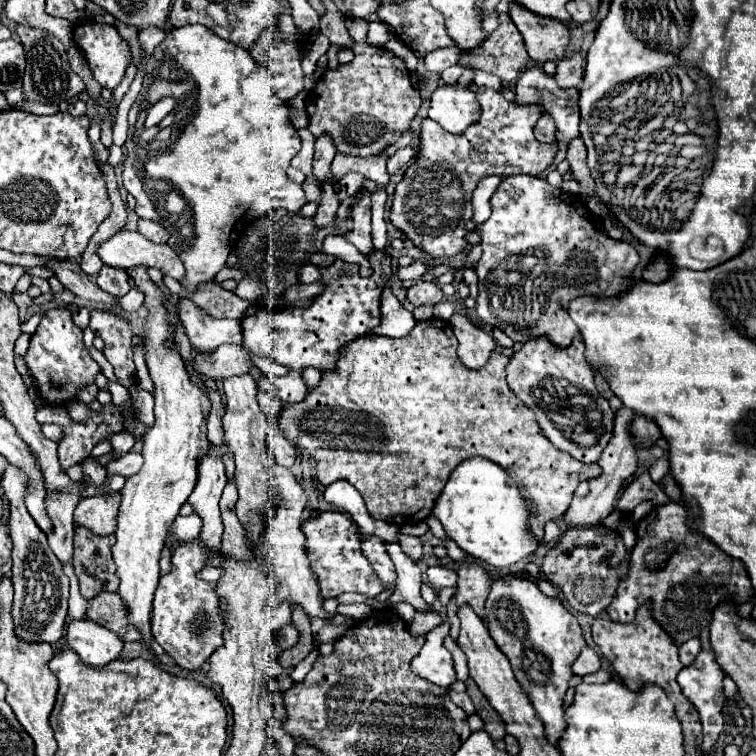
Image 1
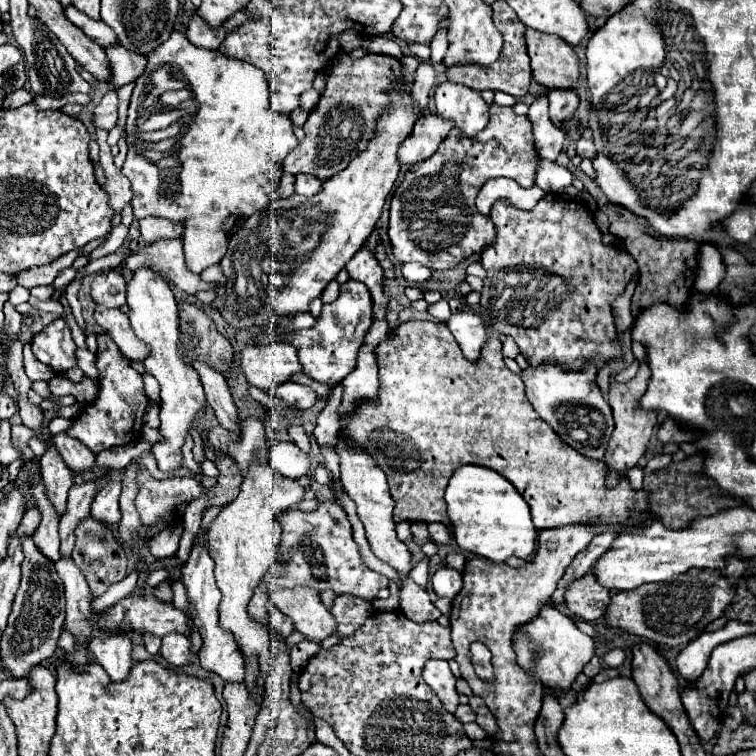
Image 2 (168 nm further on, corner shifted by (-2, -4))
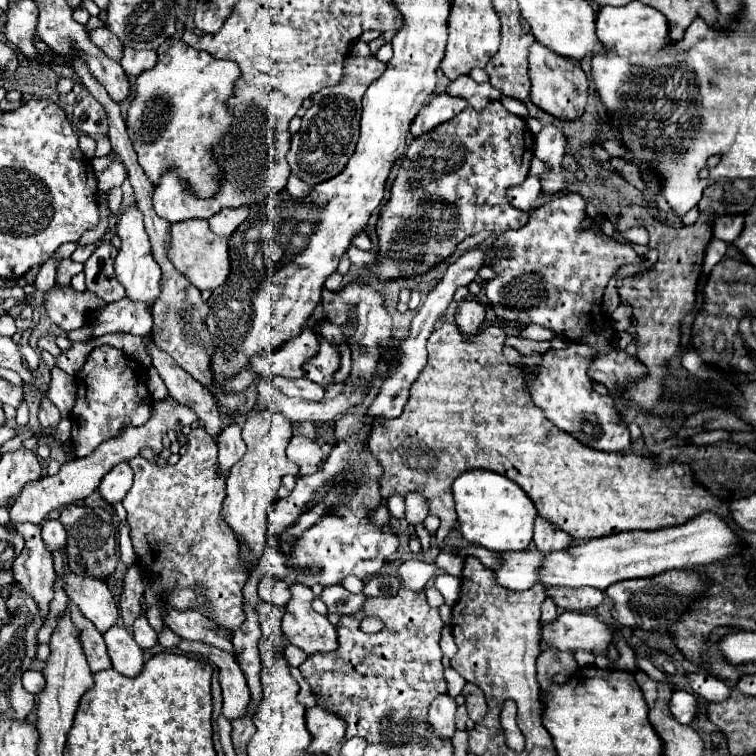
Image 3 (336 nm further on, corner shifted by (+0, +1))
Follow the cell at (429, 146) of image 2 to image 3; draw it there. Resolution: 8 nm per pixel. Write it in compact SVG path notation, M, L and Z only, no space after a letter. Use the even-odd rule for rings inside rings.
M439 94L435 96L431 102L427 102L427 106L417 114L415 122L411 124L411 136L419 138L427 132L431 132L435 126L455 118L459 112L463 112L467 108L467 102L463 102L463 98L451 98L447 94Z

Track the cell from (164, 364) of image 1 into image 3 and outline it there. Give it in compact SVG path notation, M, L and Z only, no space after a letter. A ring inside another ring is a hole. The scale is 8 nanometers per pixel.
M131 206L129 210L125 210L121 214L121 218L117 222L117 234L123 242L121 250L115 258L117 280L123 284L125 294L131 302L143 302L151 308L157 302L157 298L161 296L161 268L153 260L149 238L147 238L147 232L143 228L143 216L139 214L139 210L135 210L135 206Z

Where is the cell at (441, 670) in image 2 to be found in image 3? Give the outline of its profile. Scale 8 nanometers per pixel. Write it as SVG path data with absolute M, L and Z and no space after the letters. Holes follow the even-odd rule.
M439 694L429 706L429 722L435 726L435 732L441 738L453 738L455 712L457 712L457 702L449 694Z

